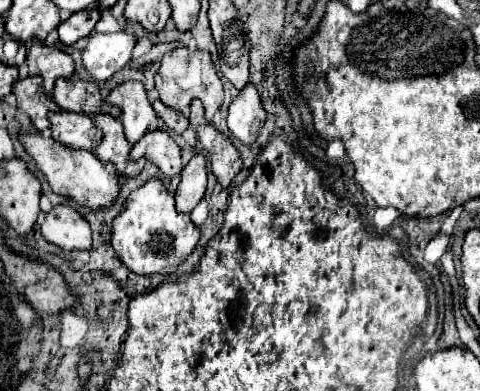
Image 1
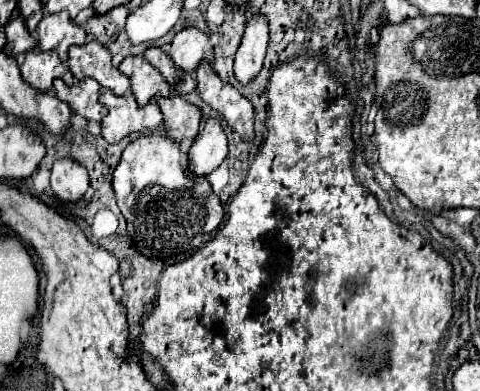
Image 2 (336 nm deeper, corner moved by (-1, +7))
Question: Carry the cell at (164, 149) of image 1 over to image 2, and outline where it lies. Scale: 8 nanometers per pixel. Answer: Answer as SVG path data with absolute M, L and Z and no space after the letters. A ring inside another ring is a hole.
M155 97L155 101L165 117L163 123L169 137L173 137L175 141L197 137L201 111L195 105L183 101L181 97Z

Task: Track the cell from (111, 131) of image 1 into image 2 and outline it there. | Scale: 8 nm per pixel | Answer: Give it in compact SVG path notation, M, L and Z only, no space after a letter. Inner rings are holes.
M103 91L99 101L109 109L109 113L101 119L103 137L107 143L119 143L131 133L153 131L163 121L163 113L159 111L157 103L139 107L131 93L117 97L109 91Z

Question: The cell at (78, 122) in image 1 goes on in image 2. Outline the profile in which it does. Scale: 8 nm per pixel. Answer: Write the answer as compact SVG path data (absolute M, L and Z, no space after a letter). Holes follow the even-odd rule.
M61 79L53 81L55 95L65 101L73 113L85 117L87 121L101 121L107 115L107 109L99 103L99 85L93 79L77 81L67 87Z

